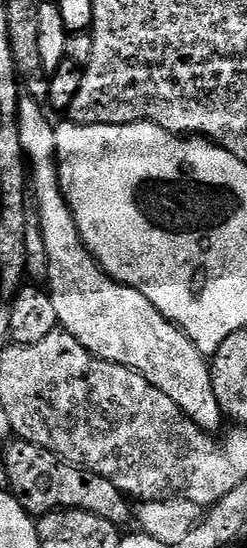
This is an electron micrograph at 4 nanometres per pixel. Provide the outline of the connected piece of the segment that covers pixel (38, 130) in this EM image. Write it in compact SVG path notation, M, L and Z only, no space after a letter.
M23 96L18 112L20 123L20 143L26 152L28 162L28 185L32 190L32 201L38 204L38 229L42 232L42 249L46 252L46 281L52 303L56 306L56 319L60 328L80 347L84 347L92 356L100 358L108 363L116 363L136 371L152 387L164 391L180 411L192 423L196 423L204 432L214 435L217 429L224 425L222 408L216 403L216 391L212 391L212 375L210 374L210 361L207 354L202 353L184 335L184 331L172 324L140 291L132 287L122 285L113 277L108 276L98 260L90 254L88 247L83 243L80 231L76 227L76 219L66 202L66 196L62 194L60 179L58 178L58 152L56 151L56 135L52 121L46 118L47 110L43 108L33 97Z

